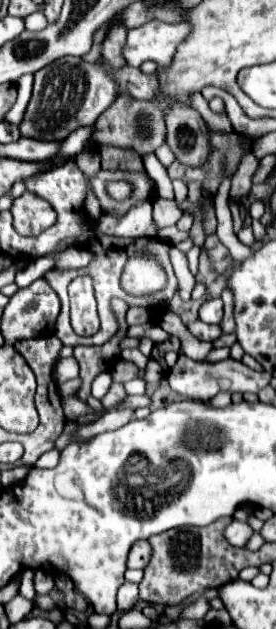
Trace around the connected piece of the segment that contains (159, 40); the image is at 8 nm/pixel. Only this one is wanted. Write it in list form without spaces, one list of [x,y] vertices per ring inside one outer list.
[[[152,20],[128,32],[128,42],[122,54],[130,66],[140,66],[146,60],[154,60],[160,68],[168,68],[178,44],[182,44],[186,36],[190,36],[188,22],[166,24]]]

